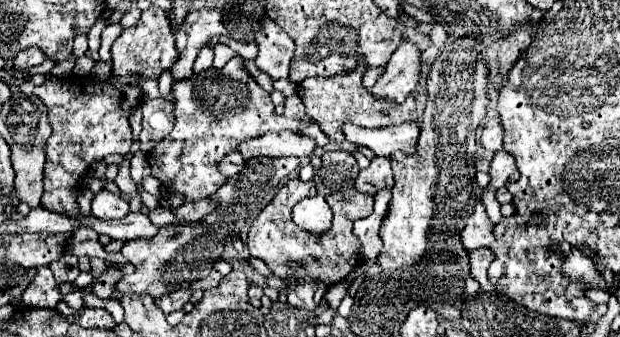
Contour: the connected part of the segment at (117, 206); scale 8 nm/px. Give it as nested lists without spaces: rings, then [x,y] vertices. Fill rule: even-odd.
[[[102,189],[92,199],[92,215],[98,219],[122,219],[128,215],[128,201],[116,193]]]

